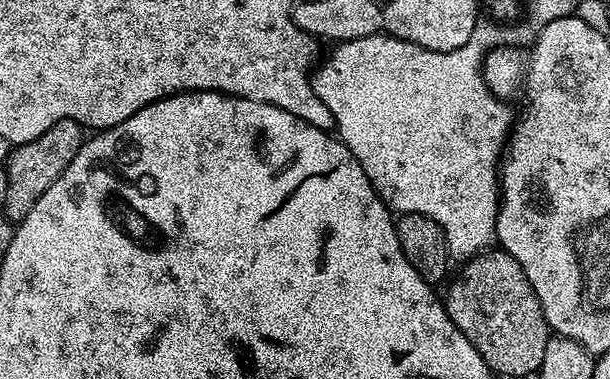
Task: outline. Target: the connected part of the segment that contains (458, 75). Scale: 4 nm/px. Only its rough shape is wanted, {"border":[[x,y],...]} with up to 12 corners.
{"border":[[479,22],[454,52],[386,33],[311,75],[390,212],[450,256],[494,242],[515,111]]}

